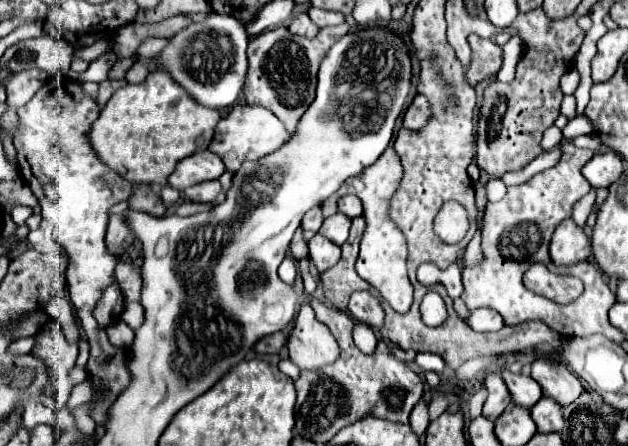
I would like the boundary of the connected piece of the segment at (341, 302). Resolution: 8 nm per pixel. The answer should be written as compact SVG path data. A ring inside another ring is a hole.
M362 215L351 220L350 237L348 237L346 245L342 245L340 261L334 267L330 267L328 271L324 271L320 277L326 299L340 311L346 311L348 299L354 291L366 289L372 295L378 295L378 291L354 271L354 259L358 257L365 227L366 222Z

